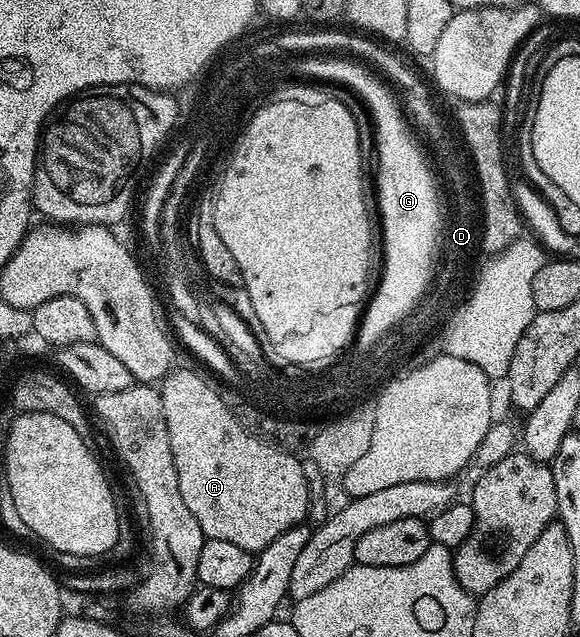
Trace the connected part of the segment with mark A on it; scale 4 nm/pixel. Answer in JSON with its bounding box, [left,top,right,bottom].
[159,369,311,553]

